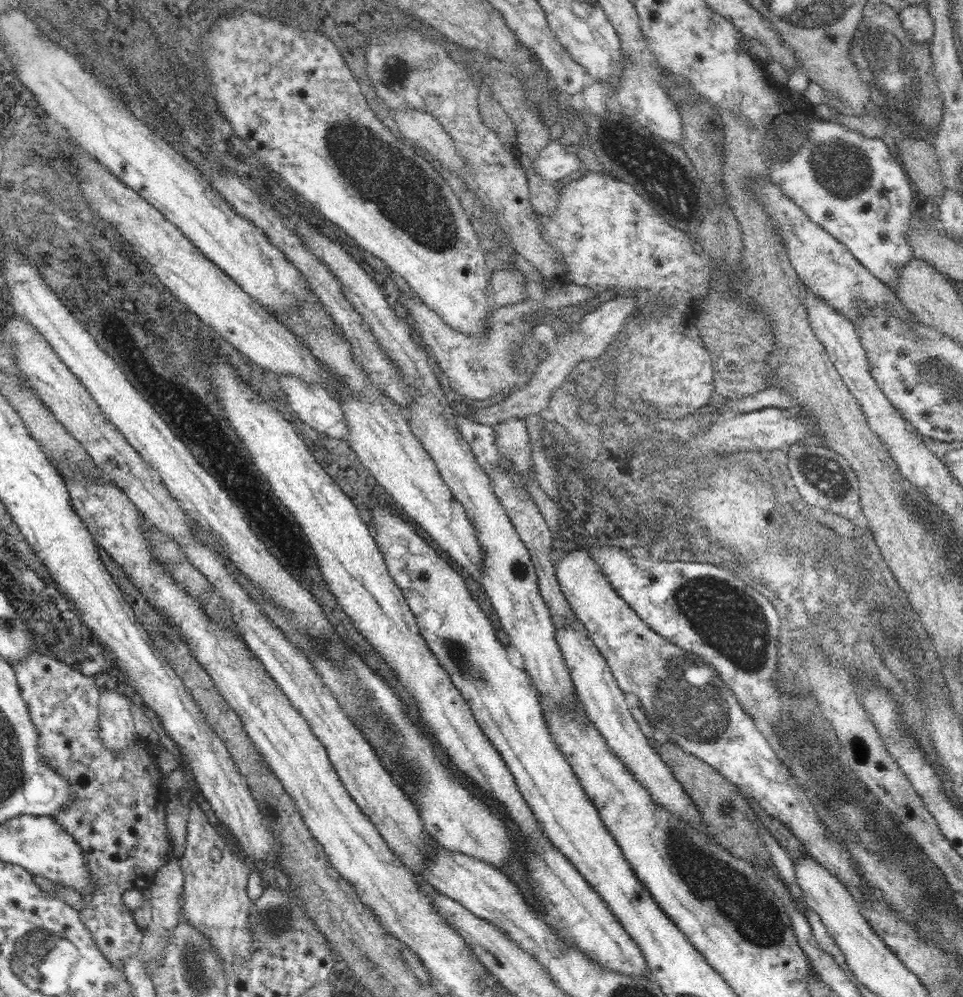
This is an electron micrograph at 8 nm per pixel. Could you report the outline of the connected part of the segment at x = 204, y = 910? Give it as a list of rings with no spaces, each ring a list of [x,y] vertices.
[[[194,800],[188,820],[188,840],[184,856],[180,858],[180,866],[184,872],[182,914],[192,928],[208,938],[208,944],[212,946],[218,962],[224,966],[226,976],[232,966],[236,966],[238,962],[248,962],[252,954],[252,932],[248,926],[252,908],[252,902],[248,898],[250,868],[230,852],[224,838],[220,838],[220,834],[212,828]]]

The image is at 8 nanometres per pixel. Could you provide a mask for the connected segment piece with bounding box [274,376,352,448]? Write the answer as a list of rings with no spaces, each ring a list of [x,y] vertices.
[[[278,376],[274,386],[286,394],[302,424],[310,424],[314,430],[328,434],[330,438],[344,440],[352,448],[350,428],[340,400],[334,400],[322,386],[308,384],[294,376]]]

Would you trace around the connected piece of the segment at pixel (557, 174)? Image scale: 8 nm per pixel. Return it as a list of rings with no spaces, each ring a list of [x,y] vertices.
[[[552,140],[550,148],[540,152],[540,156],[536,158],[534,168],[538,172],[542,172],[546,182],[556,182],[556,180],[566,178],[566,176],[576,178],[576,176],[584,174],[584,164],[580,160],[580,154],[578,152],[568,152],[566,148],[568,146]]]

